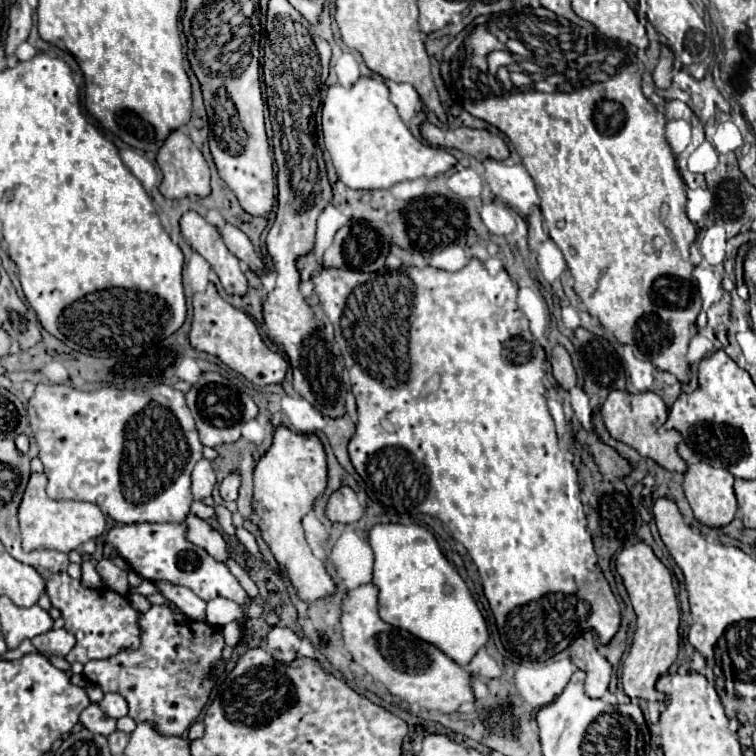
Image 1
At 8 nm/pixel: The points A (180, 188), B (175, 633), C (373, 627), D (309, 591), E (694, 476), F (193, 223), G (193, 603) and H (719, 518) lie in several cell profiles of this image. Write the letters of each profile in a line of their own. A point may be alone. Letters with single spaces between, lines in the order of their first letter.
A
B
C
D
E H
F
G

